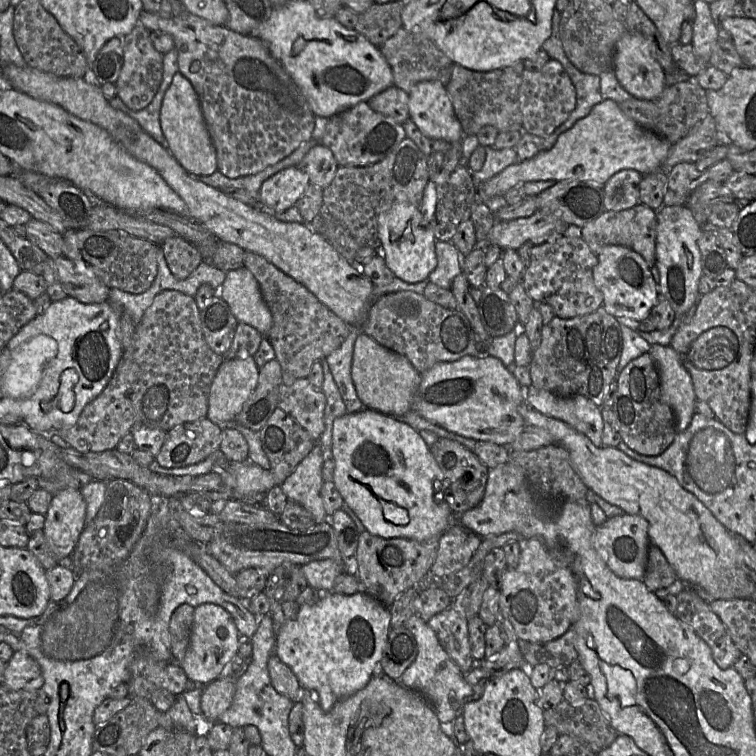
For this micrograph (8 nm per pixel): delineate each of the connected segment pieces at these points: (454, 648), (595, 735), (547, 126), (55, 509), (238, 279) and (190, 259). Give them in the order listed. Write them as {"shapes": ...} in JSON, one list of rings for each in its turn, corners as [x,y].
{"shapes":[[[[451,607],[427,622],[440,645],[463,674],[472,670],[474,663],[467,623],[468,620]]],[[[588,699],[580,706],[573,706],[563,700],[544,711],[543,717],[546,726],[555,727],[559,735],[573,736],[597,754],[609,747],[618,736],[594,699]]],[[[557,60],[549,61],[537,71],[524,70],[519,86],[519,107],[522,114],[522,132],[545,137],[564,123],[576,106],[575,87],[567,72]]],[[[67,488],[53,495],[45,515],[42,531],[57,558],[57,562],[72,555],[86,526],[85,515],[86,503],[79,490]]],[[[244,266],[226,272],[216,296],[223,299],[238,322],[254,327],[267,337],[272,326],[272,315],[265,304],[259,284]]],[[[181,236],[167,238],[159,246],[170,271],[178,279],[188,278],[202,262],[197,247]]]]}

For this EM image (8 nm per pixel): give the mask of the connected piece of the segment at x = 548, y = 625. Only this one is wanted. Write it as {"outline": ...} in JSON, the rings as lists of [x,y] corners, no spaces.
{"outline":[[[539,538],[517,541],[521,552],[518,565],[507,569],[500,587],[500,610],[511,622],[519,640],[546,643],[573,627],[578,616],[576,577],[569,560],[552,553]]]}

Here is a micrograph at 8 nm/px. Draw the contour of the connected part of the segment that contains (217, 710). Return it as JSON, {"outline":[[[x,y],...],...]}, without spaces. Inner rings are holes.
{"outline":[[[221,676],[201,686],[201,713],[211,723],[217,723],[220,716],[230,707],[236,690],[236,679],[240,676]]]}

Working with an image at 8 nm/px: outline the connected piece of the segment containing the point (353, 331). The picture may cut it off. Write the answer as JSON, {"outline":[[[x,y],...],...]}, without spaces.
{"outline":[[[350,326],[347,338],[324,359],[333,375],[348,413],[356,413],[364,408],[351,376],[354,343],[359,334],[360,330],[357,326]]]}

